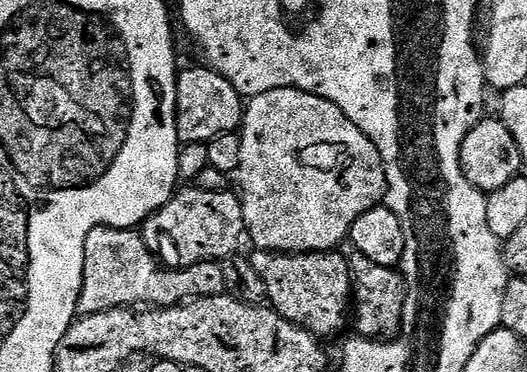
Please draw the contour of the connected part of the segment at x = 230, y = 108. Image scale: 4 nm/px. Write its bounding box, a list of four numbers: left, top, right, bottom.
[176,65,245,144]

